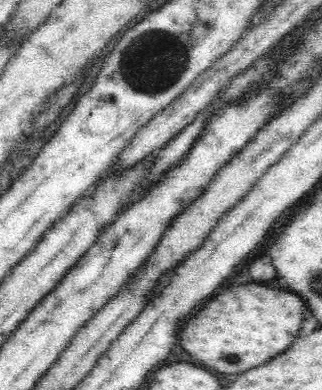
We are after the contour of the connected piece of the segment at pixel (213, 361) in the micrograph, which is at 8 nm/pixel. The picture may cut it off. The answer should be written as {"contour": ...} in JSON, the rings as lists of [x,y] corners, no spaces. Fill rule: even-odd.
{"contour":[[[241,284],[225,288],[189,317],[178,330],[177,344],[189,352],[195,364],[203,364],[221,374],[241,374],[273,358],[273,352],[283,352],[297,338],[303,314],[305,304],[297,294],[263,284]]]}

